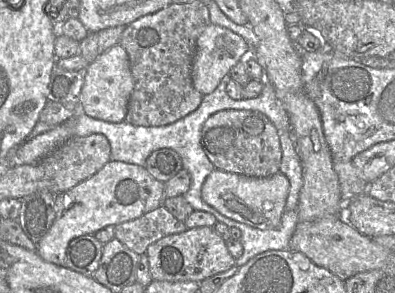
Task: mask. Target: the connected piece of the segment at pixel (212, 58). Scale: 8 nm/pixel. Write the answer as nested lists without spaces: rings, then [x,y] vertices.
[[[211,23],[197,40],[192,66],[193,86],[202,95],[212,93],[231,68],[249,55],[249,46],[240,35]]]

